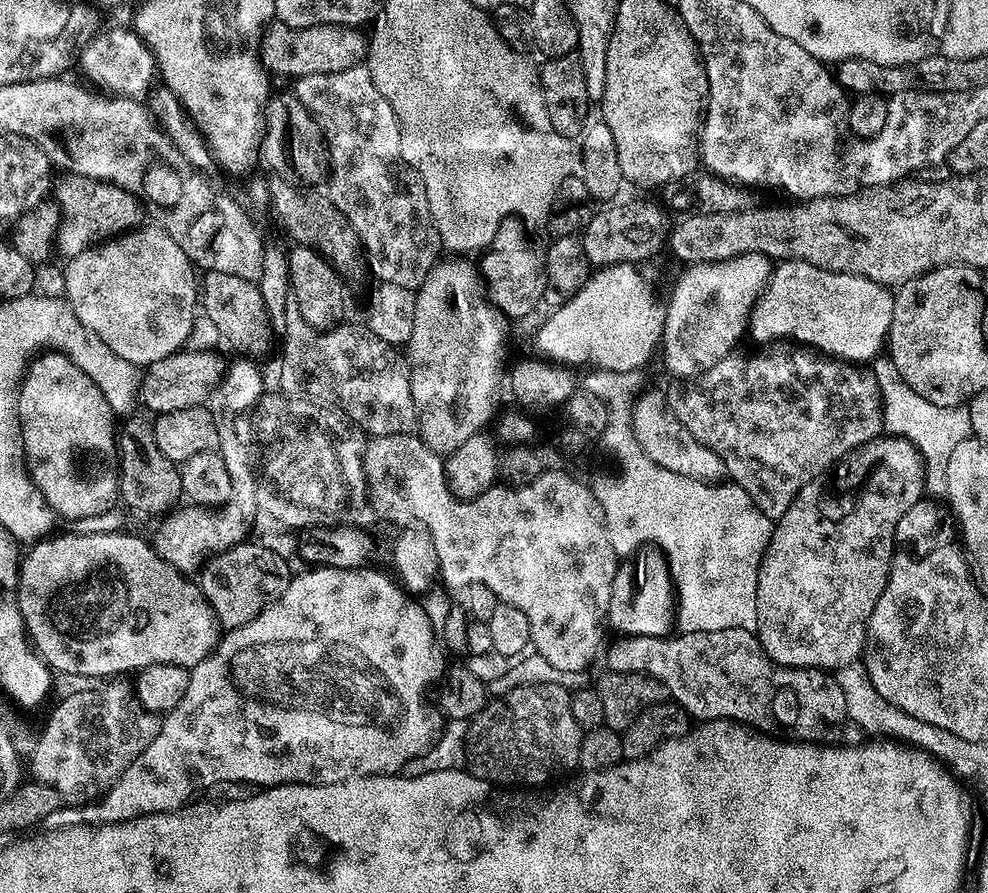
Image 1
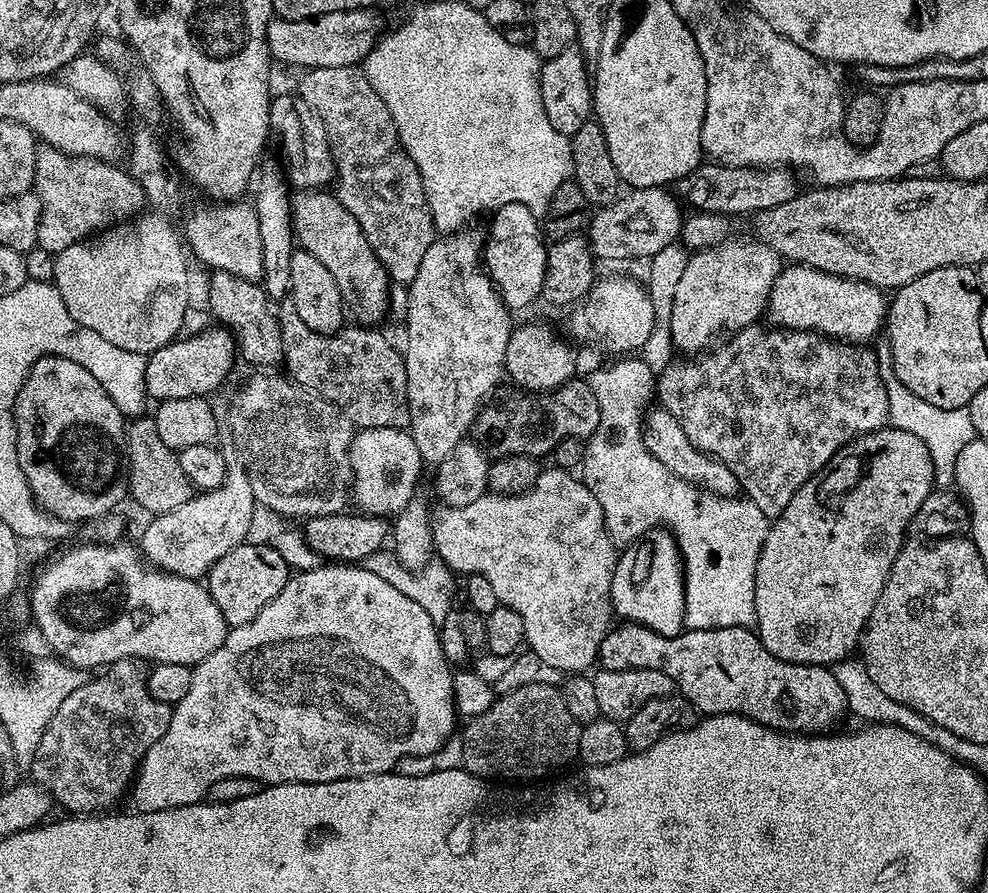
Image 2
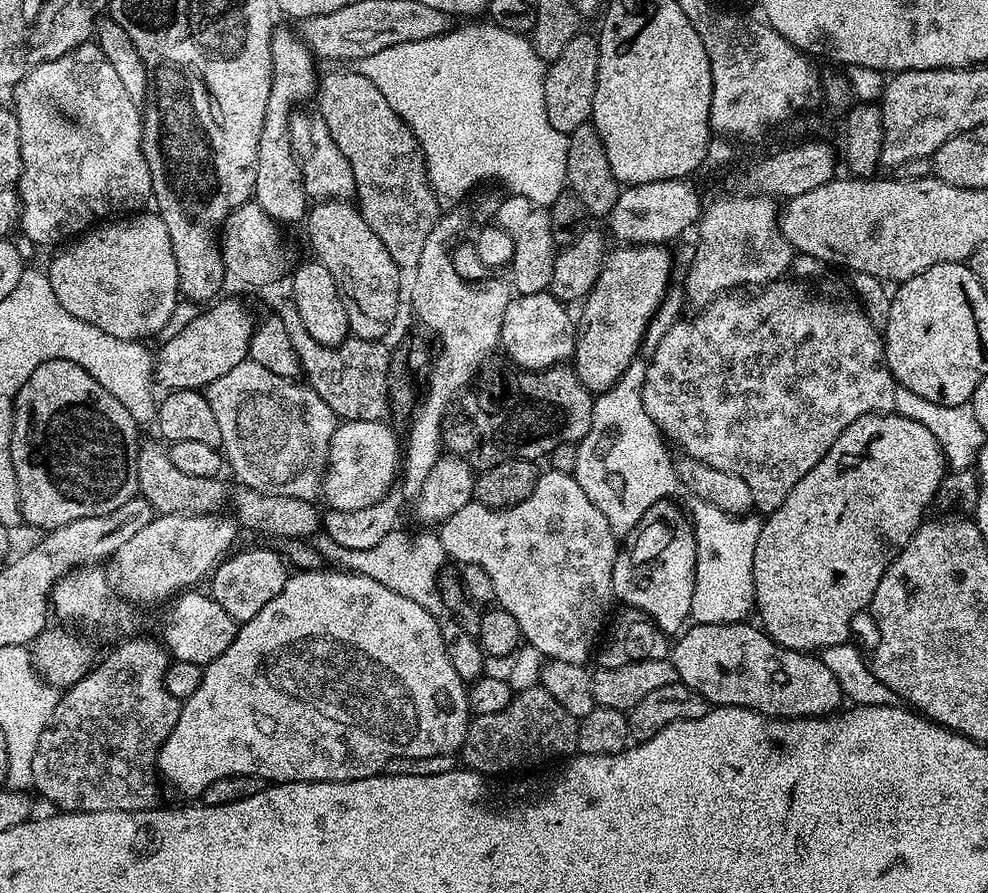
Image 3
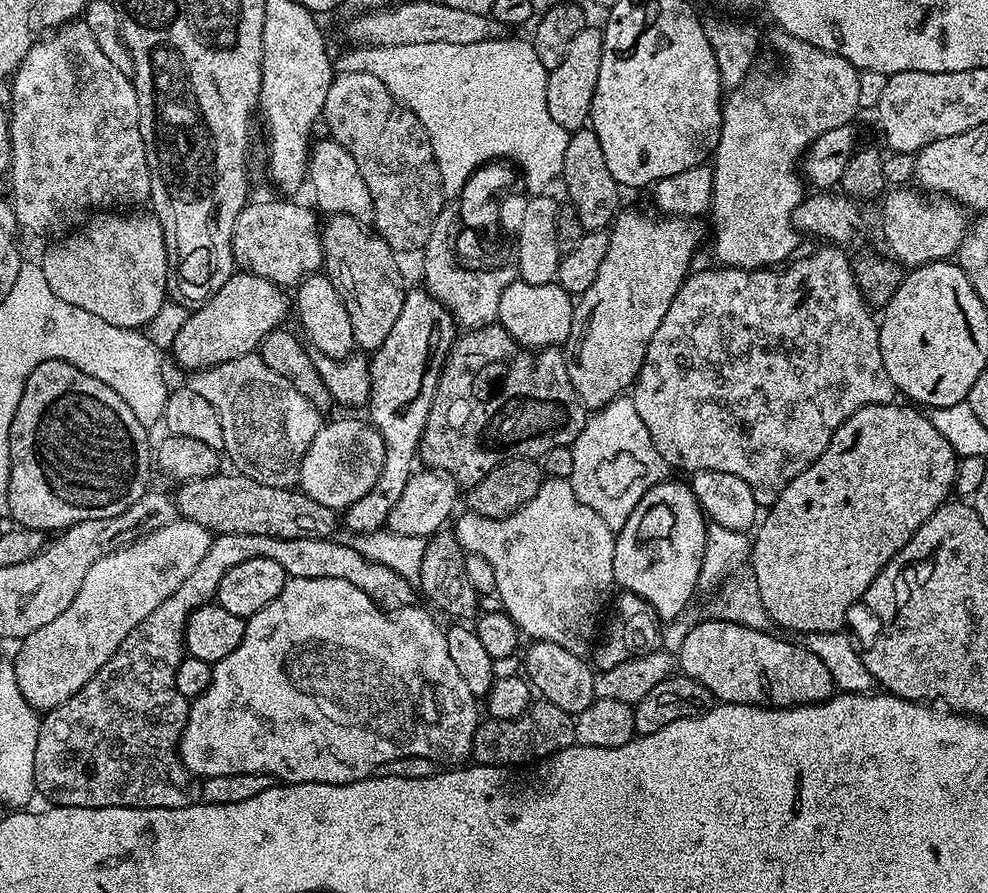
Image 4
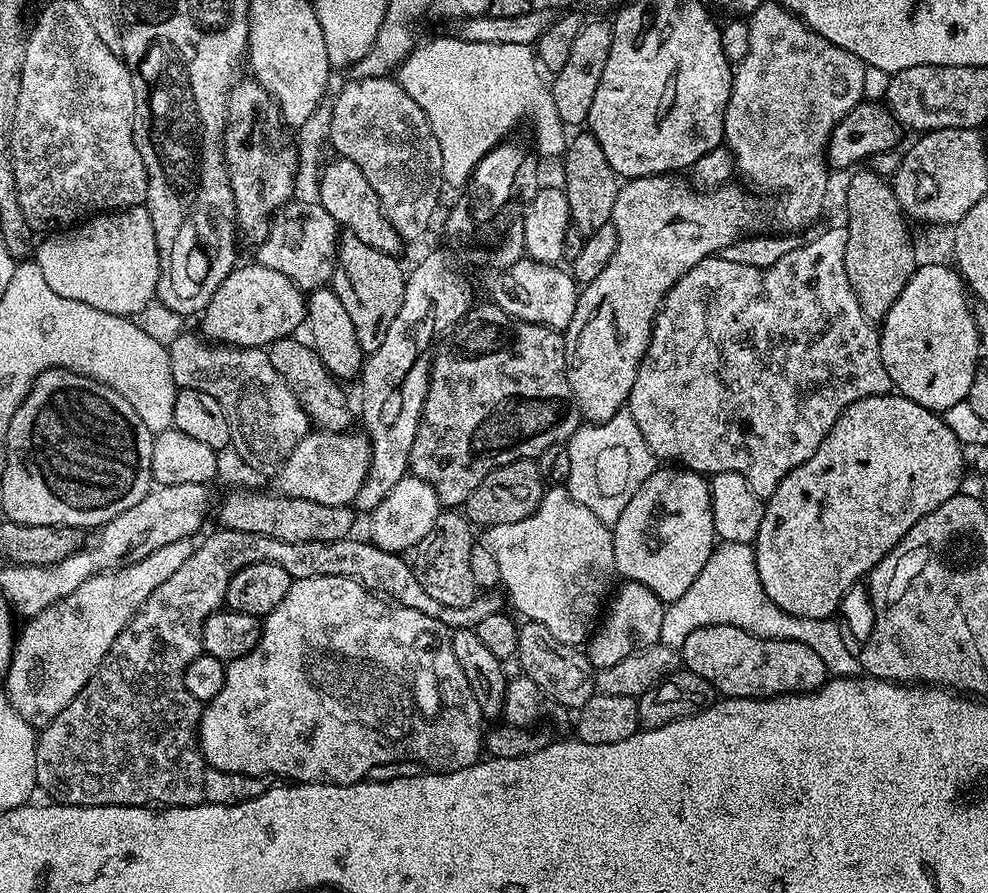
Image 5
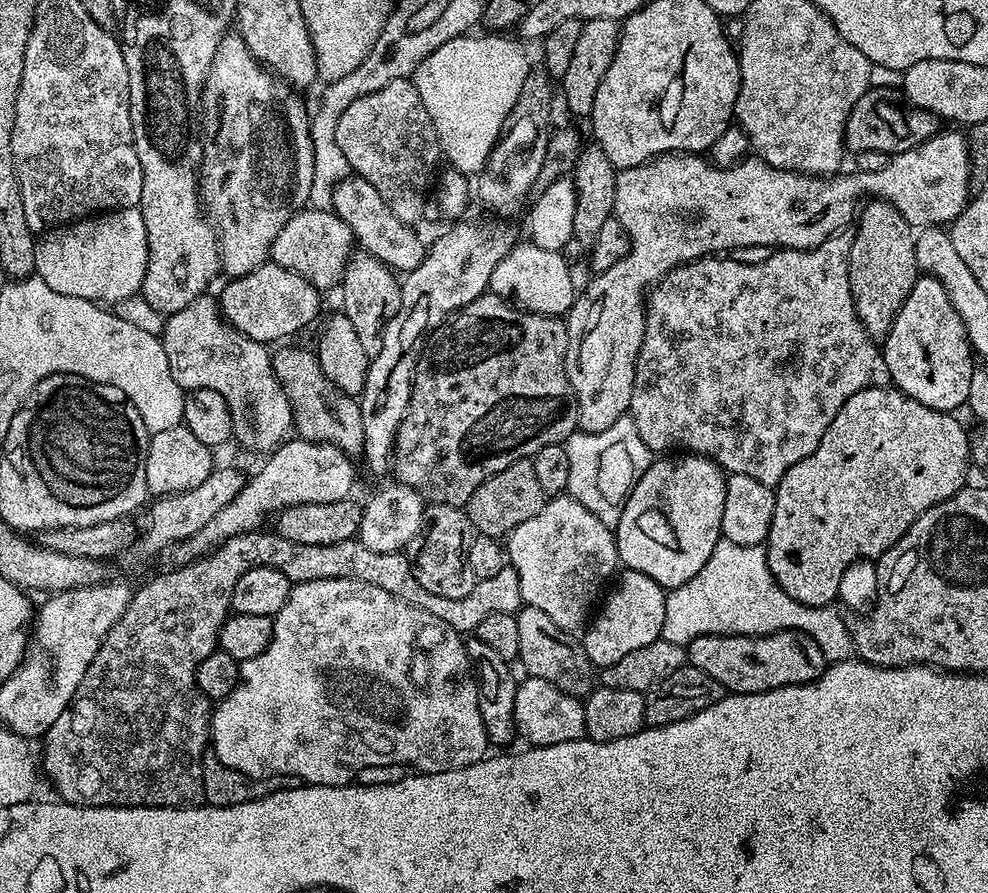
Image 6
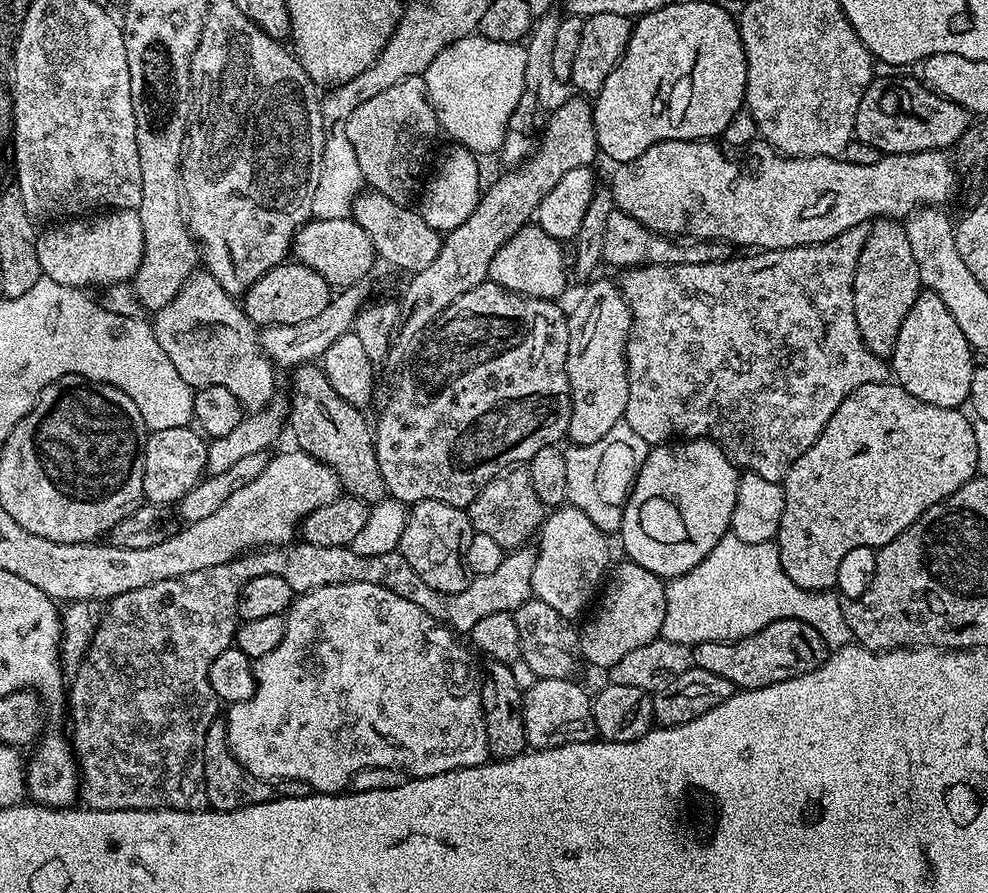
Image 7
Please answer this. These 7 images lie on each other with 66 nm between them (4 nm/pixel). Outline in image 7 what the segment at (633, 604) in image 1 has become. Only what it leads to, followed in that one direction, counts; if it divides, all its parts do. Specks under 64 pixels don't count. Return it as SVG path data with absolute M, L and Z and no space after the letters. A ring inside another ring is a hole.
M684 438L679 442L658 444L648 449L642 470L628 494L618 539L624 547L623 555L638 566L644 566L661 578L675 578L694 570L732 527L734 498L738 496L741 469L732 463L720 445L707 438Z

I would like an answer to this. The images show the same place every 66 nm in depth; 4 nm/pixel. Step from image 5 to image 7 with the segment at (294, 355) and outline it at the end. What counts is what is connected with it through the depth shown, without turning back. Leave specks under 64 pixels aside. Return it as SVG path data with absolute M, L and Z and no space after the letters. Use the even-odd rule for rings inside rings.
M319 363L297 364L291 369L292 400L288 404L287 423L290 432L296 435L295 447L309 452L334 470L340 487L347 495L363 500L371 506L385 499L386 489L382 470L378 470L376 447L372 441L373 425L364 417L361 409L350 406L346 398L340 397L330 386L323 367Z

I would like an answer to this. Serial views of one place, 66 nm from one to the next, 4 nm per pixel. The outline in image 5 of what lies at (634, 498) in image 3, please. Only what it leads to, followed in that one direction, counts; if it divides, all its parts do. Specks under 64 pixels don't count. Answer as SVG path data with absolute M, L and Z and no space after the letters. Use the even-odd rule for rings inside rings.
M621 410L601 424L581 423L571 438L566 441L570 454L570 474L567 490L581 506L586 506L594 518L609 526L618 522L626 502L638 494L640 487L658 467L658 458L646 446L638 422L634 422L627 410Z

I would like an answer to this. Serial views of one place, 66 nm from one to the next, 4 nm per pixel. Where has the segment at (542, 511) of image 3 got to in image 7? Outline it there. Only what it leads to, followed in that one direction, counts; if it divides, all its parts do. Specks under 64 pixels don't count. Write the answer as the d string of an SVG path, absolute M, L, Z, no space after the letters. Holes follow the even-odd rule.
M560 506L545 515L538 531L538 540L539 538L540 548L535 549L532 596L546 602L546 606L554 606L558 614L576 618L584 607L587 609L593 603L609 571L609 537L598 530L598 526L594 526L594 522L590 522L590 518L582 514L582 510Z

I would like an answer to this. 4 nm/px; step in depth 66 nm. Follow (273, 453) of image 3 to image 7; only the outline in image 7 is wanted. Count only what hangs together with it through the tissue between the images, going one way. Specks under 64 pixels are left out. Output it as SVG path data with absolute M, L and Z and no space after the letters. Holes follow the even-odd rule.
M197 270L192 277L174 294L166 306L159 308L151 321L152 332L158 338L158 346L166 350L166 358L174 362L174 370L182 374L182 378L192 389L206 386L226 386L230 394L234 394L236 403L249 413L261 412L272 403L276 392L276 376L274 365L260 348L257 329L254 327L243 307L230 295L207 270Z

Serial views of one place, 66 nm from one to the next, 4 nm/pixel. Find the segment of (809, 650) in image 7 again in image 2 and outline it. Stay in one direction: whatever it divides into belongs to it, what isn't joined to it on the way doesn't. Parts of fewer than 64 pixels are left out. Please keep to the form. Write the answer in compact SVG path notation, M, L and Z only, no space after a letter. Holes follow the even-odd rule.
M694 628L685 630L678 636L663 636L660 640L650 640L648 650L643 652L645 664L661 668L676 683L679 695L696 707L697 713L720 716L724 712L735 712L777 732L793 734L820 734L840 715L845 715L844 691L838 686L831 667L823 664L795 664L786 662L770 650L766 650L759 635L752 628Z

